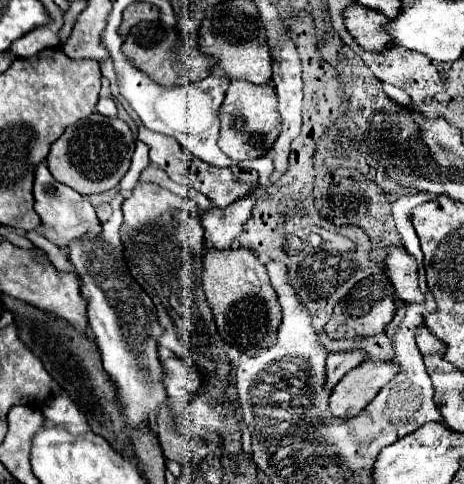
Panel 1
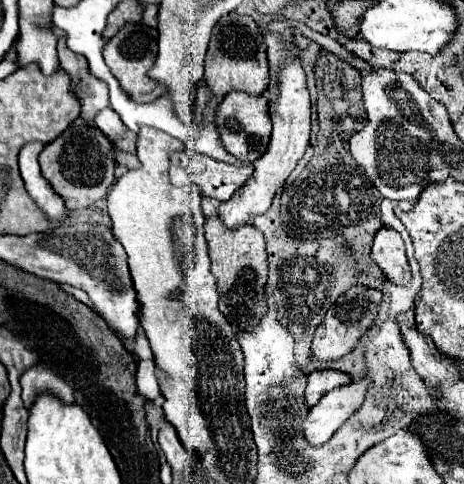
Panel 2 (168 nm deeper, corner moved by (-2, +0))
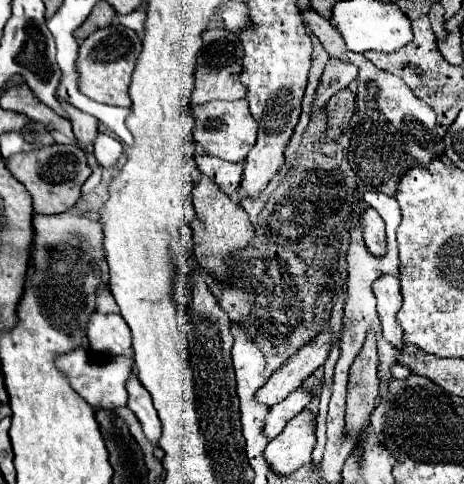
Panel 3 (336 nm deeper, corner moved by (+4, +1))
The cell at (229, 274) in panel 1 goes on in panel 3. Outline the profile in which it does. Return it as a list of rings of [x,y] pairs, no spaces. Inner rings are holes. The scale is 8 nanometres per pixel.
[[[200,176],[192,188],[192,202],[196,210],[196,218],[190,222],[192,228],[192,240],[194,240],[194,256],[198,264],[212,276],[222,282],[228,282],[230,274],[226,268],[226,258],[238,250],[244,248],[254,238],[254,226],[248,220],[248,214],[242,210],[240,204],[236,204],[230,196],[226,196],[208,176]]]

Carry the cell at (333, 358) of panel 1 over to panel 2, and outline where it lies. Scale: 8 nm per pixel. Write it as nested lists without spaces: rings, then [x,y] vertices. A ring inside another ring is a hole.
[[[324,369],[324,371],[312,371],[308,375],[308,389],[306,389],[306,403],[312,407],[316,405],[328,391],[334,387],[350,383],[352,377],[348,377],[342,371],[336,369]]]

